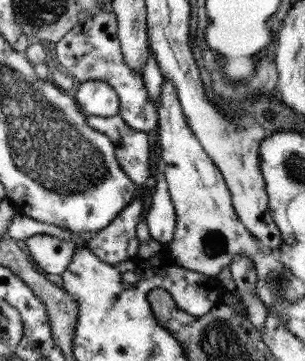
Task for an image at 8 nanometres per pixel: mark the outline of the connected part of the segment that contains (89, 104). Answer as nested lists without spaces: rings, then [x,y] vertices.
[[[88,80],[78,83],[74,91],[78,105],[90,115],[112,117],[119,113],[117,91],[108,82]]]

